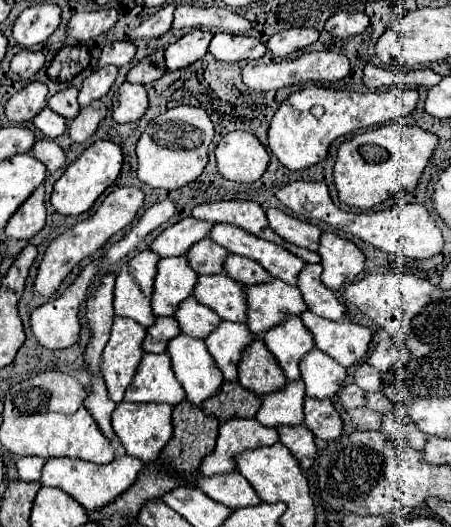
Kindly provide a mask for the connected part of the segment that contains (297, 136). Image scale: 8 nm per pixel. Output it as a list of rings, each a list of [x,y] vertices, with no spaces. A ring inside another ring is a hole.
[[[309,86],[305,90],[291,94],[275,112],[269,126],[269,148],[285,168],[289,170],[309,168],[325,160],[329,144],[335,138],[355,132],[359,128],[397,122],[413,112],[417,98],[419,98],[417,90],[411,90],[411,88],[359,94],[359,92],[343,92],[343,90],[327,90],[327,88]],[[315,104],[321,104],[325,108],[325,114],[321,118],[315,118],[309,112],[311,106]]]

